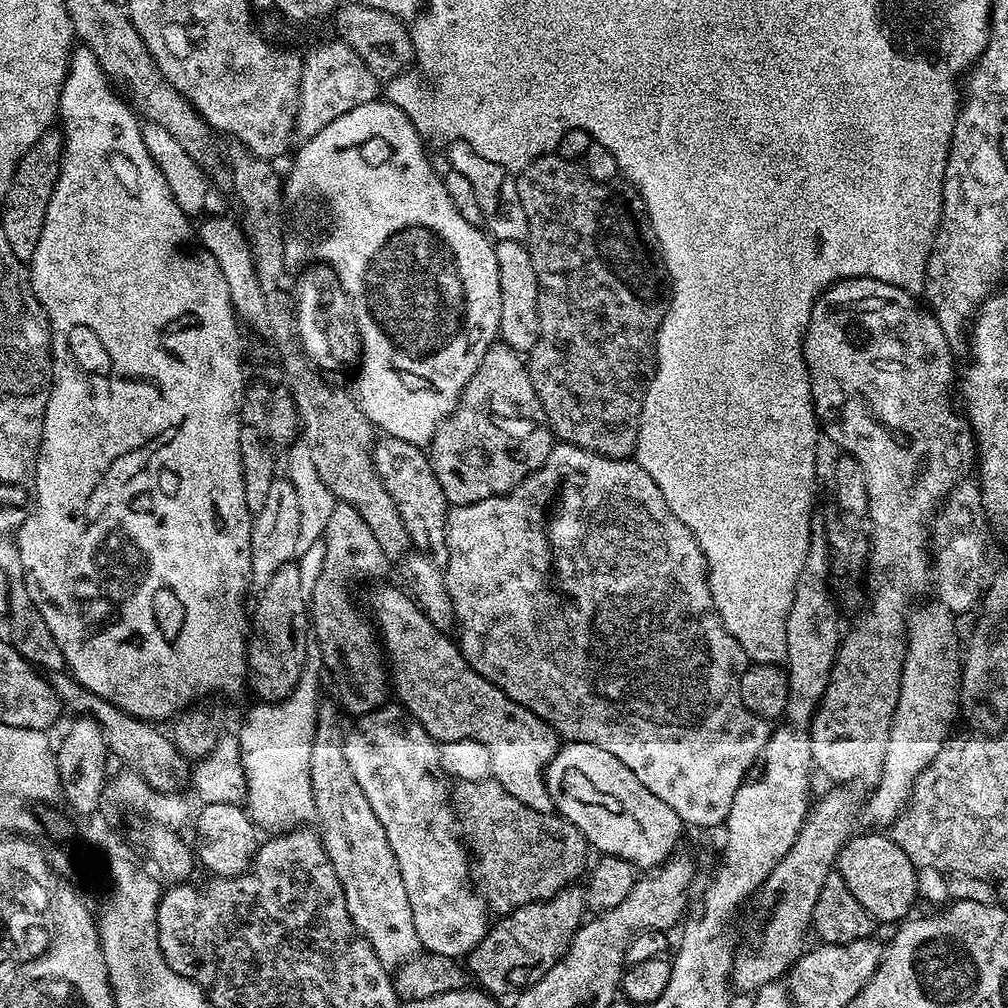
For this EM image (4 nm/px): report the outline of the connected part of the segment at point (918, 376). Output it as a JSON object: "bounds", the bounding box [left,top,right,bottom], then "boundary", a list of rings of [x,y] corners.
{"bounds":[804,278,976,786],"boundary":[[[853,278],[851,280],[837,280],[835,284],[829,286],[824,290],[824,295],[818,297],[814,302],[814,306],[812,307],[812,313],[810,314],[810,322],[808,323],[808,329],[804,331],[804,361],[806,362],[806,366],[808,367],[808,377],[810,378],[810,386],[812,387],[812,405],[816,408],[816,418],[817,421],[822,425],[822,432],[829,436],[830,439],[833,440],[834,443],[840,447],[839,451],[841,453],[853,456],[854,458],[858,458],[858,462],[862,466],[862,474],[866,476],[866,494],[868,495],[868,510],[866,513],[866,520],[869,520],[872,523],[872,532],[870,531],[870,551],[868,553],[868,564],[870,565],[870,571],[866,576],[866,584],[872,587],[872,593],[869,591],[866,596],[867,603],[870,605],[872,603],[872,612],[864,612],[861,611],[856,621],[852,624],[852,633],[845,635],[843,639],[841,639],[840,646],[836,650],[836,664],[832,668],[832,673],[830,674],[830,682],[826,686],[826,690],[824,691],[824,697],[820,700],[820,706],[816,709],[816,714],[812,718],[812,723],[810,725],[810,735],[812,738],[812,762],[813,765],[817,769],[820,768],[825,772],[826,775],[829,776],[830,779],[836,780],[837,785],[840,786],[852,786],[852,783],[856,784],[868,784],[868,786],[875,786],[876,783],[880,780],[880,775],[882,774],[882,762],[886,762],[886,742],[890,736],[890,726],[892,725],[892,715],[896,713],[896,707],[898,706],[898,694],[900,693],[900,679],[902,678],[902,666],[904,665],[904,655],[906,654],[906,646],[908,645],[908,637],[906,635],[906,621],[908,618],[909,612],[912,611],[914,605],[921,599],[920,595],[923,594],[924,591],[929,591],[930,585],[932,584],[932,566],[930,563],[930,525],[932,523],[932,517],[937,508],[943,505],[944,499],[950,494],[950,490],[953,486],[959,481],[965,479],[968,467],[973,467],[974,457],[976,454],[976,441],[972,434],[972,427],[968,425],[967,419],[959,411],[952,412],[952,396],[954,400],[954,392],[952,392],[948,387],[953,387],[954,384],[954,372],[952,376],[952,360],[954,360],[954,353],[950,350],[950,346],[946,342],[946,334],[942,334],[942,326],[938,326],[938,322],[935,318],[933,318],[931,312],[927,310],[922,310],[920,312],[920,308],[916,304],[912,304],[913,297],[908,295],[902,291],[898,286],[889,287],[886,282],[878,282],[877,280],[869,280],[867,278]]]}

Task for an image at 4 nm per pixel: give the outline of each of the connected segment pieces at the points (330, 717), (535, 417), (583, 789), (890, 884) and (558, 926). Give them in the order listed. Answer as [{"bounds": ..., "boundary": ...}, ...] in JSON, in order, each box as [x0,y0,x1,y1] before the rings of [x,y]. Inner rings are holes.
[{"bounds":[310,700,421,970],"boundary":[[[328,700],[319,701],[314,742],[310,746],[310,782],[316,803],[318,828],[322,833],[326,854],[334,866],[334,874],[338,874],[338,882],[342,882],[342,890],[346,894],[346,910],[350,910],[350,918],[354,926],[368,939],[370,946],[374,946],[374,954],[378,954],[384,967],[395,970],[407,960],[413,960],[414,957],[421,955],[418,930],[414,930],[410,898],[406,898],[402,870],[398,870],[398,858],[394,858],[394,850],[390,850],[386,830],[382,830],[382,822],[378,822],[374,810],[370,810],[370,802],[366,802],[366,794],[362,794],[362,786],[358,786],[354,774],[350,774],[350,762],[346,762],[344,749],[346,724],[344,728],[343,722],[340,721],[341,709],[337,705],[336,708]]]},{"bounds":[430,342,553,506],"boundary":[[[497,342],[482,354],[482,362],[478,362],[478,370],[474,370],[470,382],[466,382],[455,410],[436,427],[430,445],[430,459],[434,478],[438,478],[438,486],[442,486],[442,494],[446,494],[449,505],[455,506],[482,502],[491,496],[505,496],[531,472],[537,472],[543,466],[553,447],[552,429],[542,410],[542,402],[538,402],[538,394],[534,394],[534,382],[530,382],[525,357],[510,346]]]},{"bounds":[546,743,682,870],"boundary":[[[565,743],[548,763],[546,779],[555,811],[578,826],[597,853],[617,856],[637,869],[644,868],[640,870],[656,870],[677,851],[682,829],[678,814],[662,798],[650,794],[634,778],[634,770],[607,750],[593,744]]]},{"bounds":[838,830,920,925],"boundary":[[[868,830],[865,836],[853,835],[844,843],[838,857],[840,876],[850,886],[850,894],[862,902],[873,921],[895,925],[909,915],[920,892],[918,869],[912,859],[892,841],[891,835],[879,836],[879,831]]]},{"bounds":[466,886,588,997],"boundary":[[[580,886],[563,888],[557,896],[549,900],[542,900],[539,904],[528,904],[525,908],[516,908],[511,914],[491,925],[490,931],[478,947],[469,952],[466,957],[466,971],[473,981],[477,980],[481,989],[487,990],[493,997],[515,997],[526,991],[530,986],[541,980],[560,959],[566,954],[568,947],[572,945],[573,938],[580,925],[585,923],[588,897],[585,889]]]}]

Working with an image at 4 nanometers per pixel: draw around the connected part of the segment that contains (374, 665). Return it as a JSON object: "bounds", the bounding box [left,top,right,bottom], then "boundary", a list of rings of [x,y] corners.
{"bounds":[310,502,390,714],"boundary":[[[343,502],[333,505],[324,524],[324,561],[316,581],[310,584],[310,628],[321,641],[329,640],[336,647],[337,654],[344,659],[344,676],[360,695],[346,697],[342,703],[343,711],[363,714],[383,708],[389,699],[390,669],[373,621],[365,613],[364,617],[348,597],[348,583],[378,575],[384,567],[389,567],[390,561],[382,546],[378,546],[374,530],[366,526],[365,519],[354,506]]]}

